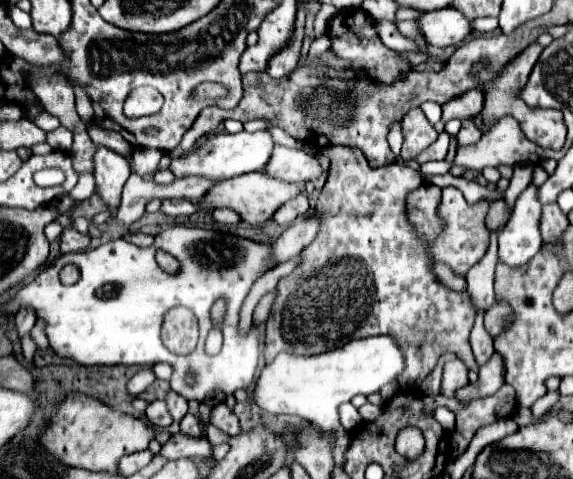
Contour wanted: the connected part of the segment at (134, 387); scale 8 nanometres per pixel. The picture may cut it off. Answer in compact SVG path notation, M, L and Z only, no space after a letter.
M144 367L144 369L140 369L140 371L126 383L126 389L128 389L128 393L130 393L132 397L138 397L148 385L154 383L154 379L156 379L154 371L152 371L150 367Z

